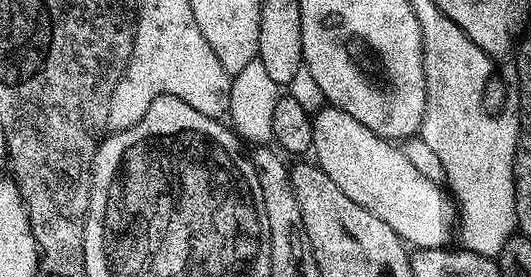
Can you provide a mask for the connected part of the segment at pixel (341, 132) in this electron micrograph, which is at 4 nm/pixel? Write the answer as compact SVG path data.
M323 107L314 114L313 127L313 157L320 169L353 199L365 211L377 215L377 219L385 222L397 236L408 246L415 249L441 249L452 240L453 230L457 225L457 205L449 196L443 185L433 183L433 179L425 179L421 171L405 159L402 148L398 144L378 137L365 123L357 123L353 115L345 115L345 111L334 107Z

